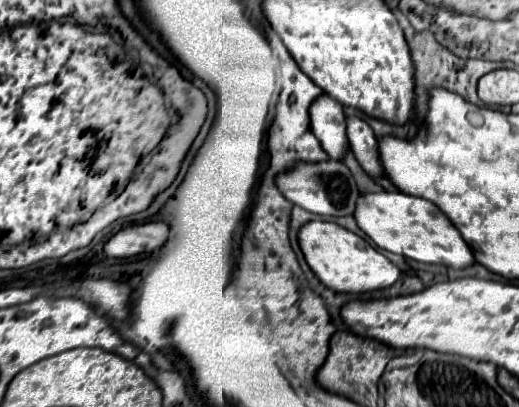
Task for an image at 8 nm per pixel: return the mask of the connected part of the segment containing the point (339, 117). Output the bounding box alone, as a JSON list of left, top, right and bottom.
[310,94,346,160]

